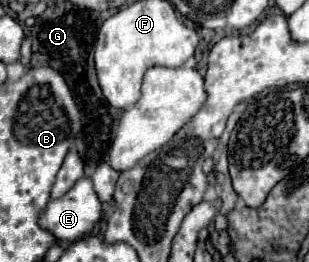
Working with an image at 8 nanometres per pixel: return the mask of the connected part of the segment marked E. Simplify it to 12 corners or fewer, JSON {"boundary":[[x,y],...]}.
{"boundary":[[90,178],[50,200],[38,222],[56,240],[76,242],[100,220]]}

